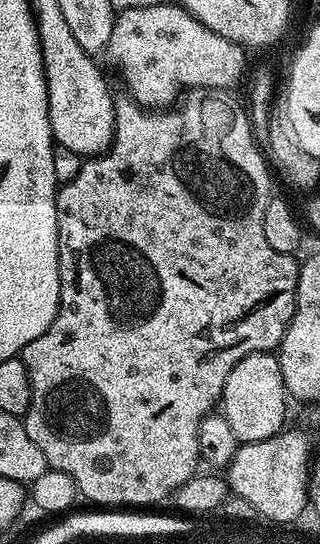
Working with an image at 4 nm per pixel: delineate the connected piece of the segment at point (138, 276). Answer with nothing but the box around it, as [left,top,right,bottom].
[20,89,299,508]

